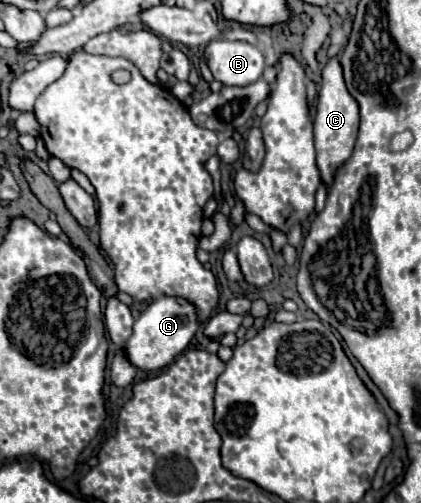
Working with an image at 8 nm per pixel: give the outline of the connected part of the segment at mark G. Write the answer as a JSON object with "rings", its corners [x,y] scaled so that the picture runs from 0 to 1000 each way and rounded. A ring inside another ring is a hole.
{"rings":[[[373,594],[368,602],[354,602],[349,614],[335,622],[335,630],[316,646],[316,666],[297,678],[292,702],[306,714],[306,722],[344,742],[378,738],[416,718],[425,702],[454,682],[463,670],[468,626],[463,610],[454,610],[439,594]]]}

